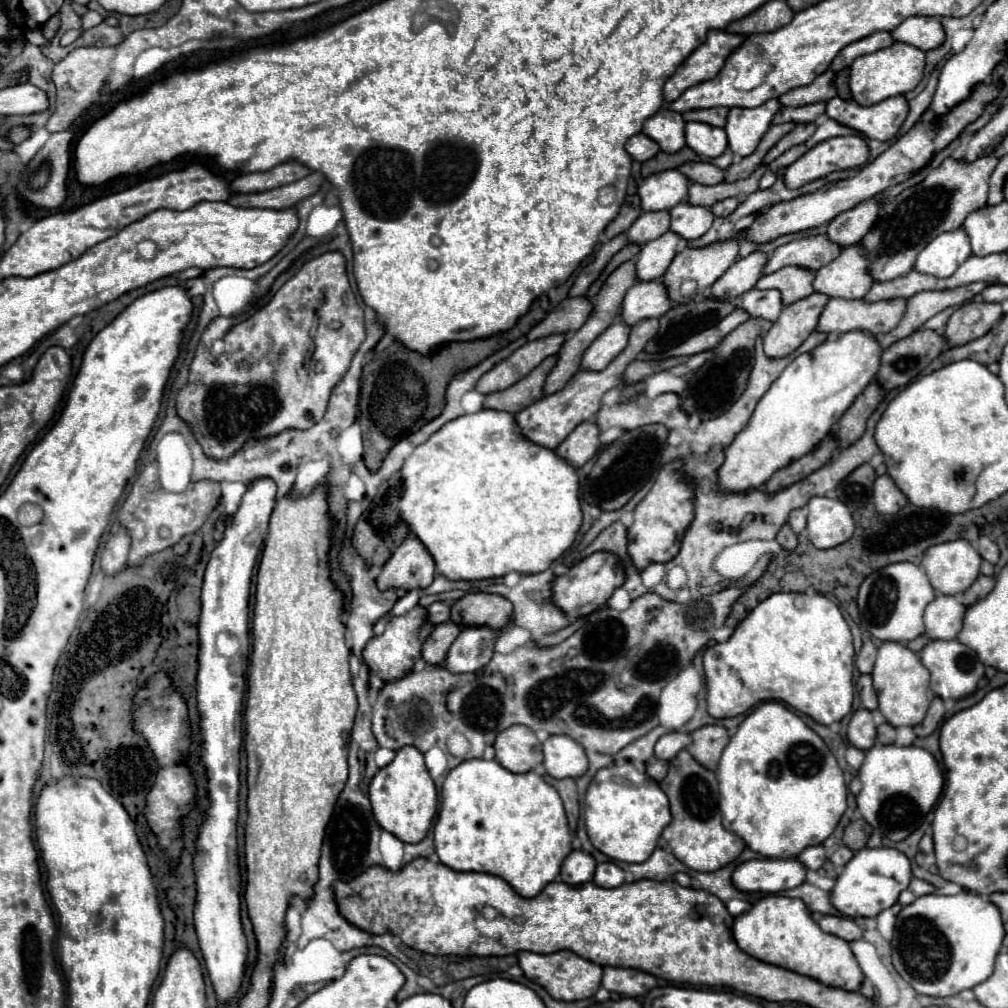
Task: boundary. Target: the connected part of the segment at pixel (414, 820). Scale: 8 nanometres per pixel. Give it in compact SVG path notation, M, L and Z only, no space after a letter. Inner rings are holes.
M404 746L396 752L396 758L386 768L380 768L376 772L370 782L370 804L380 828L394 834L406 844L424 840L436 814L438 794L424 766L424 756L420 750L416 750L414 746Z

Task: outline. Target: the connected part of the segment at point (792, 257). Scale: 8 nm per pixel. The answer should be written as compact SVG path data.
M812 236L794 240L790 244L784 244L776 248L776 252L768 258L764 266L764 274L778 272L782 266L798 266L806 270L820 270L822 266L828 266L838 258L840 248L832 242L828 242L824 236Z

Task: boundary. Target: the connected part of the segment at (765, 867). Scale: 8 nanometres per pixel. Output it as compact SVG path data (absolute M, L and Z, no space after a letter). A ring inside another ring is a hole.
M748 860L740 864L732 882L742 892L760 892L776 894L794 886L800 886L806 880L806 866L800 860Z

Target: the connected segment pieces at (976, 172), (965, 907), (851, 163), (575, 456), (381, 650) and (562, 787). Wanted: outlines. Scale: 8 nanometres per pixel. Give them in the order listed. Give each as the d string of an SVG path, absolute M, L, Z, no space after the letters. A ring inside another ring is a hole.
M984 156L970 164L946 158L942 166L932 170L920 184L906 188L894 200L886 202L880 208L874 226L860 242L864 256L870 262L868 274L872 276L872 280L890 282L908 274L914 268L916 256L928 242L932 242L942 232L958 230L968 214L986 208L988 178L996 164L998 160L994 156Z
M962 890L954 896L938 896L928 894L920 896L916 902L904 906L896 920L896 932L892 938L892 962L896 972L920 994L926 996L954 996L966 988L974 988L984 982L994 972L994 960L998 950L1002 948L1006 932L1002 926L1002 918L998 914L998 906L990 900L984 900L978 894Z
M838 136L824 140L802 154L794 164L790 164L782 178L786 188L796 190L808 182L824 178L832 172L858 168L868 160L868 144L862 136Z
M582 422L554 452L570 462L570 466L580 468L582 464L586 464L600 448L598 442L598 428L592 422Z
M422 606L414 608L412 612L408 612L406 616L398 616L398 618L392 618L388 624L386 624L386 630L384 634L380 636L374 636L362 656L364 656L364 662L368 664L370 672L380 676L384 682L392 682L392 680L398 680L402 676L406 676L414 662L420 658L420 648L422 648L422 642L424 638L430 634L432 630L432 624L426 622L426 610Z
M544 776L544 780L556 788L556 792L560 794L562 802L564 802L564 810L570 822L572 832L576 832L576 822L578 822L578 794L576 794L576 782L572 778L564 778L564 780L556 780L550 776Z

